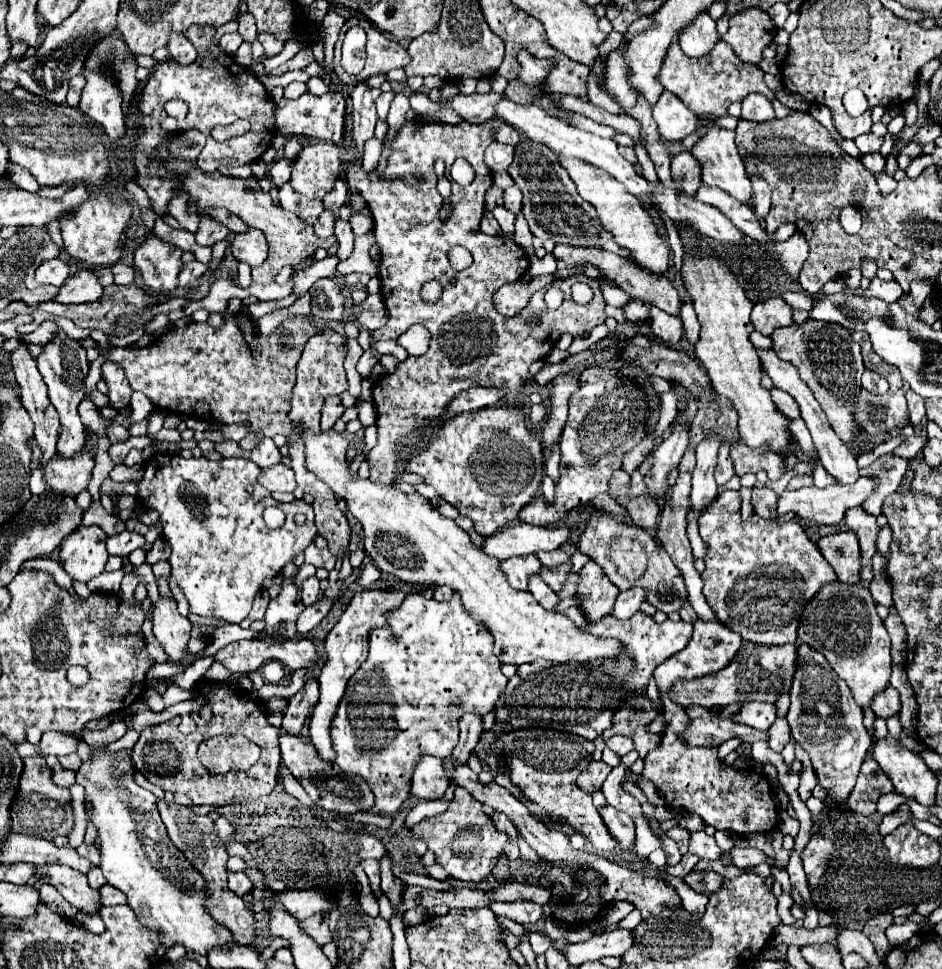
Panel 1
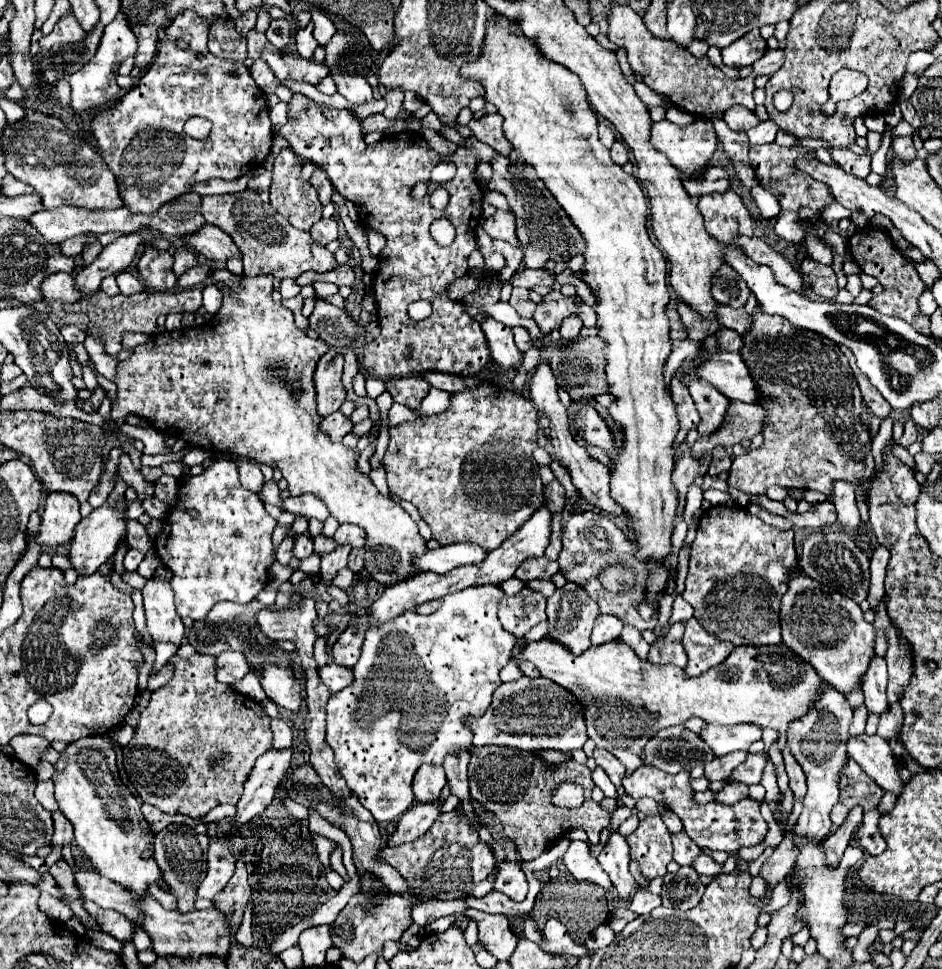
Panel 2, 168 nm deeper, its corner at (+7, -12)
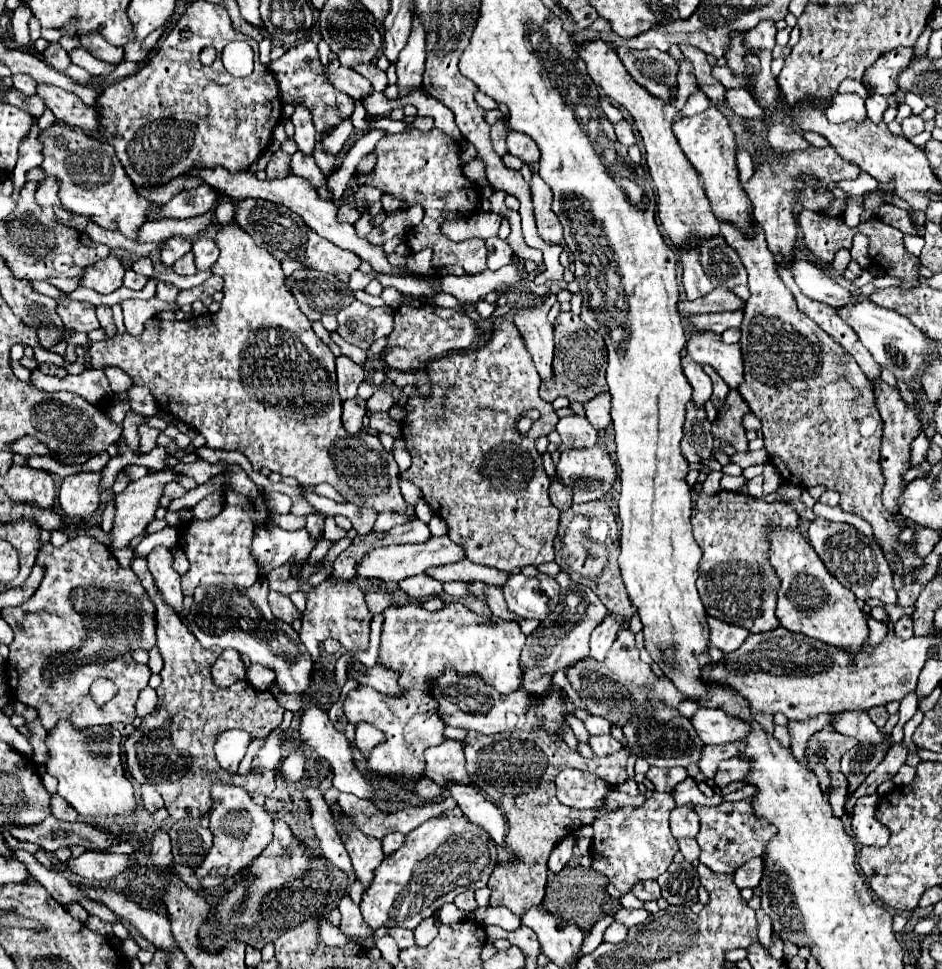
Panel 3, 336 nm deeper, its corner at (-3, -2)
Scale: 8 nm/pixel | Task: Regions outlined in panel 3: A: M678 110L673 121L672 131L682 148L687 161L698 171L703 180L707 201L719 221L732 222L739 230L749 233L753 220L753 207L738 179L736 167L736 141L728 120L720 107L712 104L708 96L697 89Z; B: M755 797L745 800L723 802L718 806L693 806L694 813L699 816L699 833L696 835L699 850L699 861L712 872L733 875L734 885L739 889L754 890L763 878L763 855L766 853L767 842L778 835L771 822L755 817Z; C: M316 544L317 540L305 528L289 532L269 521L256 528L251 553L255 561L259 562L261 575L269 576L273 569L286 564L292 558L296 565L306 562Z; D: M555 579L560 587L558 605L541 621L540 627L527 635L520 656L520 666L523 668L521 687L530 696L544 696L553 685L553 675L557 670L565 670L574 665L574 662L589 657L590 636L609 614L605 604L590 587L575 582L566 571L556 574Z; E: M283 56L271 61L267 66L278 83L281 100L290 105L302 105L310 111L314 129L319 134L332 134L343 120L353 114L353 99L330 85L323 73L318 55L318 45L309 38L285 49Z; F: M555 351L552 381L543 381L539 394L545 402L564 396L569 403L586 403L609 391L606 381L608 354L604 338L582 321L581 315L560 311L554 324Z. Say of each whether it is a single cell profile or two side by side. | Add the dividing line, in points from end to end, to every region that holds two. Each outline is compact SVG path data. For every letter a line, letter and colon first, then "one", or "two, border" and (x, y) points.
A: two, border (711, 103), (701, 112), (676, 118)
B: two, border (762, 857), (752, 857), (739, 867), (733, 875)
C: one
D: one
E: one
F: one

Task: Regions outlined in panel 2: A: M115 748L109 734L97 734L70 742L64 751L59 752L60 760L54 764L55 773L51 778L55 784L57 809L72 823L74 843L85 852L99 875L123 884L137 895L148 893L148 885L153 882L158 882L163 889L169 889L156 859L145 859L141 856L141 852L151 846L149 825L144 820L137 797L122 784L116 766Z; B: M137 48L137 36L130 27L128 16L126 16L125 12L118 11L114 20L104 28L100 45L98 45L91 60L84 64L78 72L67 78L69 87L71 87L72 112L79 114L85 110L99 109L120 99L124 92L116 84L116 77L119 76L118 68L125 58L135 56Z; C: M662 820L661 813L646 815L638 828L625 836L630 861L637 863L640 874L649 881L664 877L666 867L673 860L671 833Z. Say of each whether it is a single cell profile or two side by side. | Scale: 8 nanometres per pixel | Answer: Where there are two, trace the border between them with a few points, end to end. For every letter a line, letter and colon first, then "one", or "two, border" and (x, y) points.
A: one
B: one
C: one

